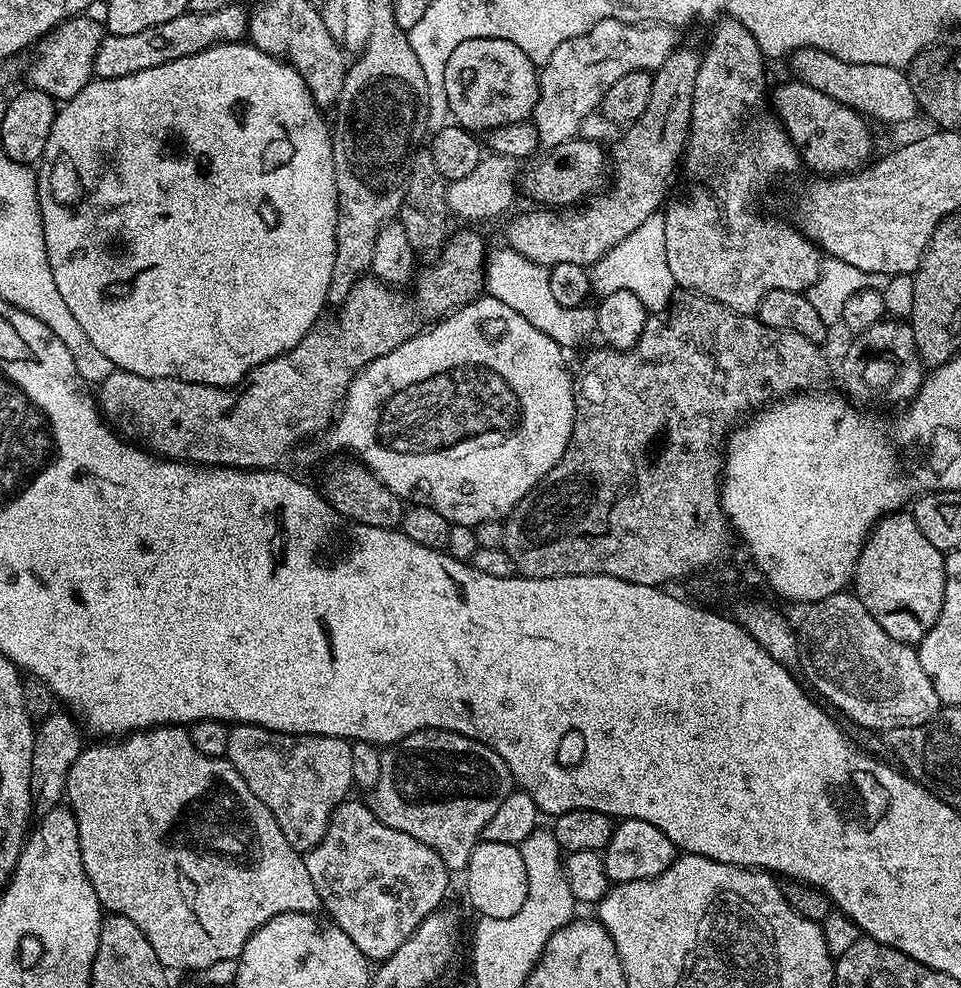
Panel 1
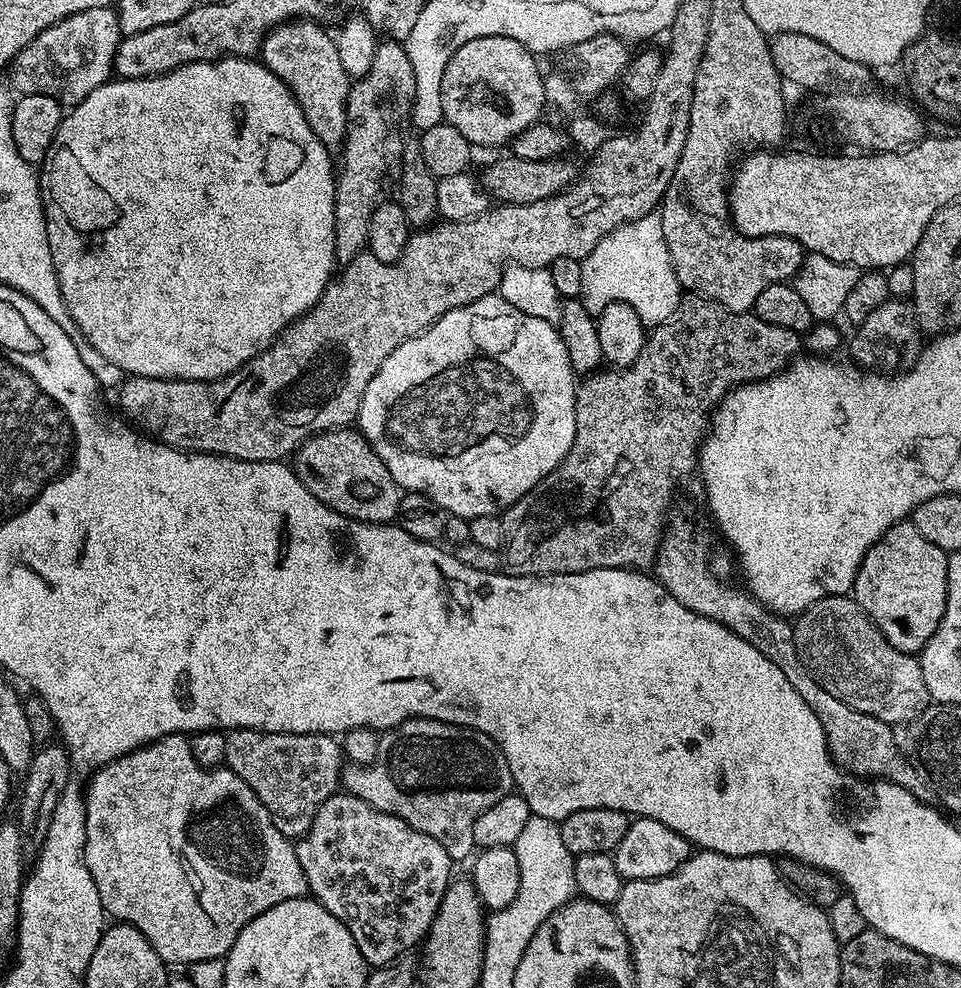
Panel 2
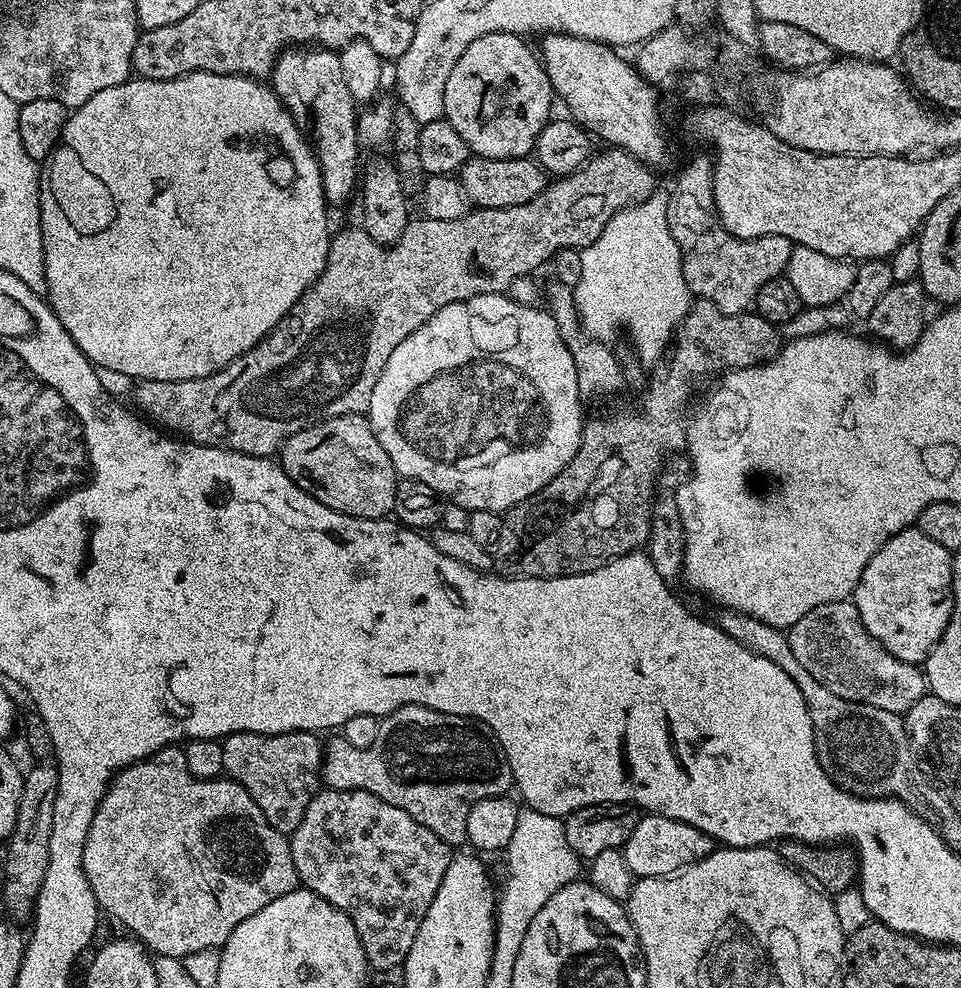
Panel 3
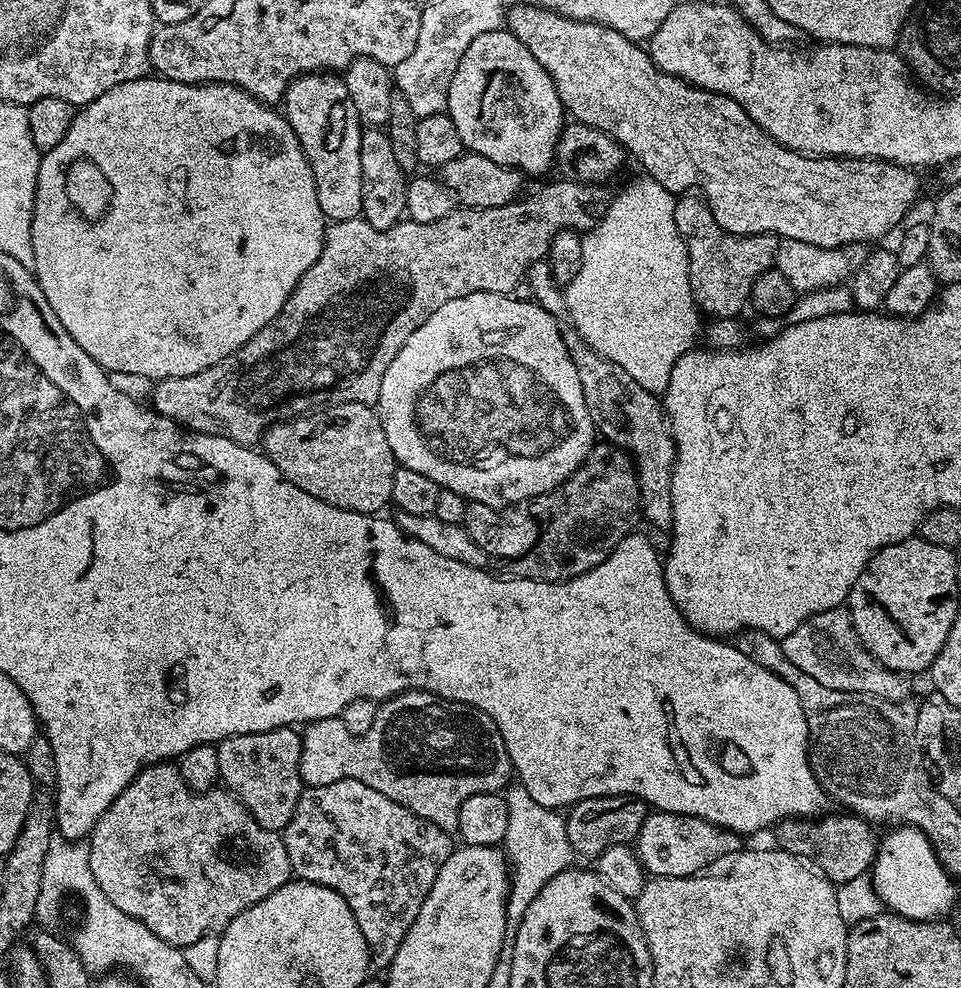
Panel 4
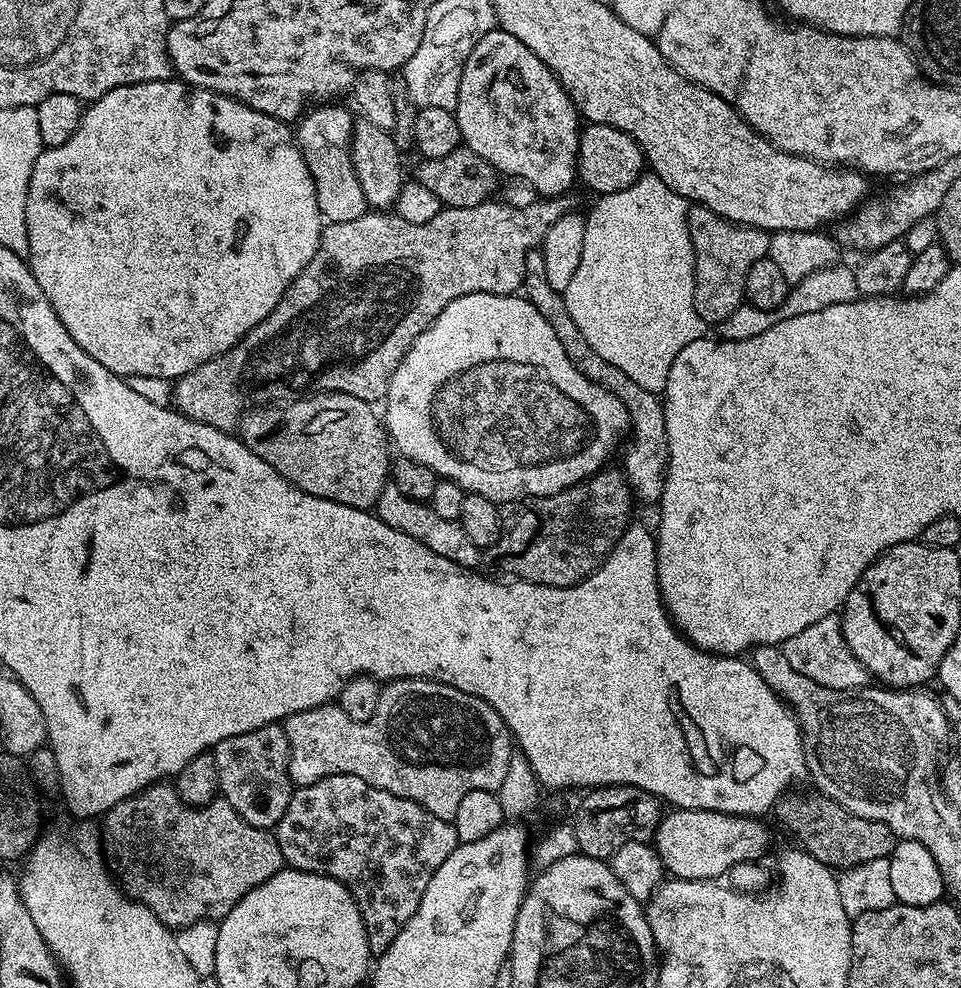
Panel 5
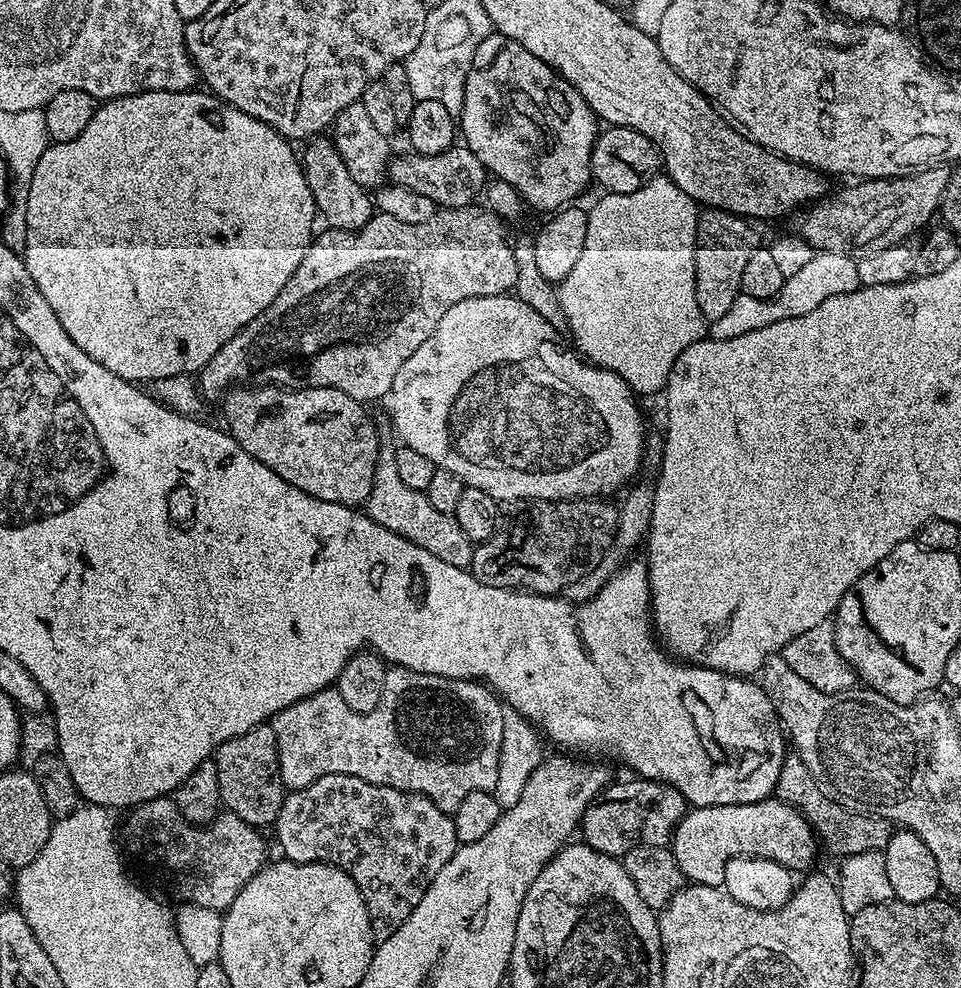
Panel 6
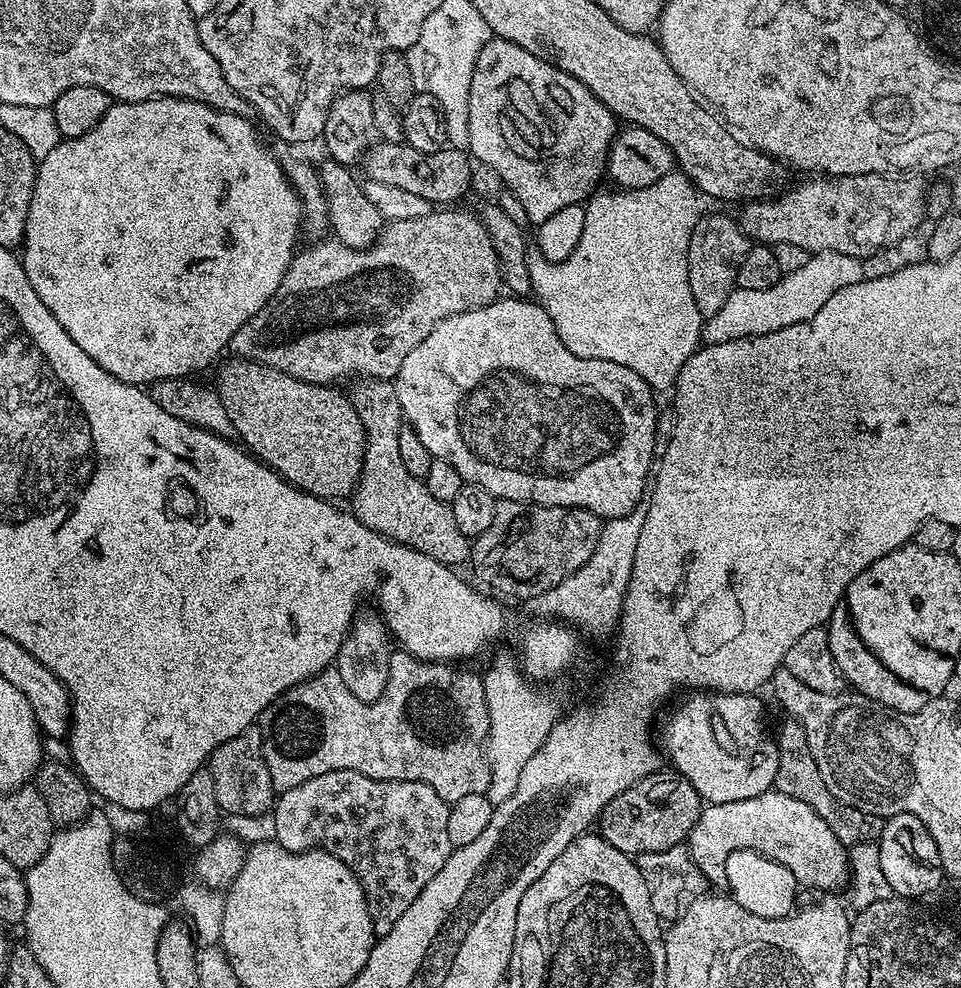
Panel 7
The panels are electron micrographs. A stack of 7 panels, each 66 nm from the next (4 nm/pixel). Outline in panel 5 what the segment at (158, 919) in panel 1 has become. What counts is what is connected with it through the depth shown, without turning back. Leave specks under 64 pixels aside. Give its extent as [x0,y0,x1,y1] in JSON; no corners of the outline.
[102,782,285,930]

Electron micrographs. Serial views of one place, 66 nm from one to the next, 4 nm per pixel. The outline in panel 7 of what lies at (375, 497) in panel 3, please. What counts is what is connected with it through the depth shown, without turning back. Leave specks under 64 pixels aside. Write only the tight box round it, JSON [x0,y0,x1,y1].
[214,357,365,500]

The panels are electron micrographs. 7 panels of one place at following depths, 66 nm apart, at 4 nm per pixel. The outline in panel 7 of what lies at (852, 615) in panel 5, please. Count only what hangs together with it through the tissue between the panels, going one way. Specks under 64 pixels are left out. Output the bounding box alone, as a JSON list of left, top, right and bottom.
[826,602,926,712]

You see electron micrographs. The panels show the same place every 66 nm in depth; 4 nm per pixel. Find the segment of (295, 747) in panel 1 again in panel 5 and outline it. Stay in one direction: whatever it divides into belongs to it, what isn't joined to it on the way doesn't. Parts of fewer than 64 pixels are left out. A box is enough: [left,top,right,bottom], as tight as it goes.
[212,723,294,829]

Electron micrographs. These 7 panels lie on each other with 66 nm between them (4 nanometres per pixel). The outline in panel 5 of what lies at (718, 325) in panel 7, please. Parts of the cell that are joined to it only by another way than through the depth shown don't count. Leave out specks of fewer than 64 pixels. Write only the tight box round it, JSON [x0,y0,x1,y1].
[718,262,860,340]

